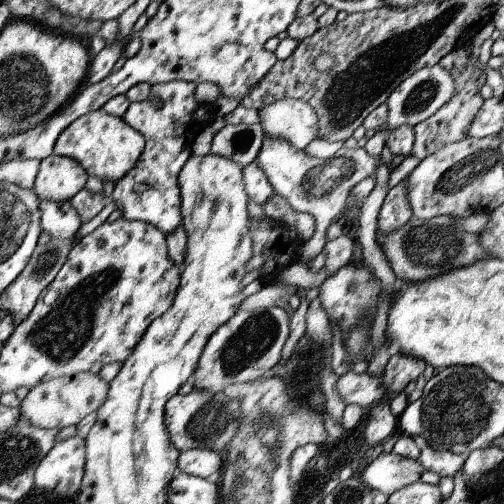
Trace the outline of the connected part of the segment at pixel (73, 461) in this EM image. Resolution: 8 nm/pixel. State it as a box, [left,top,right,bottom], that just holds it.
[33,436,85,496]

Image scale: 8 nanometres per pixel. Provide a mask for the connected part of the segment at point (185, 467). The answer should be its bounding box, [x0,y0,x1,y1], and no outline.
[178,449,224,479]

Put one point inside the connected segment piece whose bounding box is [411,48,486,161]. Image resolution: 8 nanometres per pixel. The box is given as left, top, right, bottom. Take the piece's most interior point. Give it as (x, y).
(450, 123)

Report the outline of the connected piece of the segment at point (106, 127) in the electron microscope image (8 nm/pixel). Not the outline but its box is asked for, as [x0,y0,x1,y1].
[53,109,145,184]

